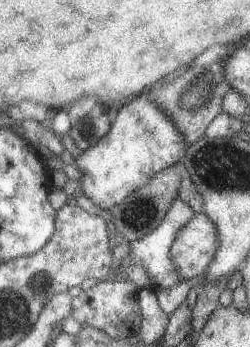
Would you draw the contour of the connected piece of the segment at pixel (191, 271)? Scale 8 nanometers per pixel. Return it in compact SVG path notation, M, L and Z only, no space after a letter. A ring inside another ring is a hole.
M199 212L178 231L169 250L170 261L183 280L197 277L214 261L216 247L216 227Z

